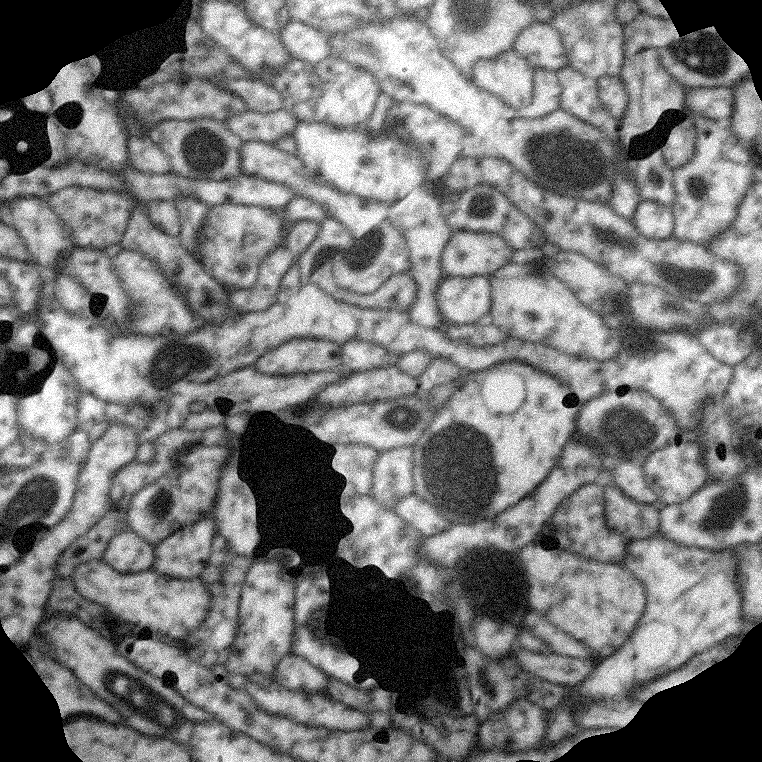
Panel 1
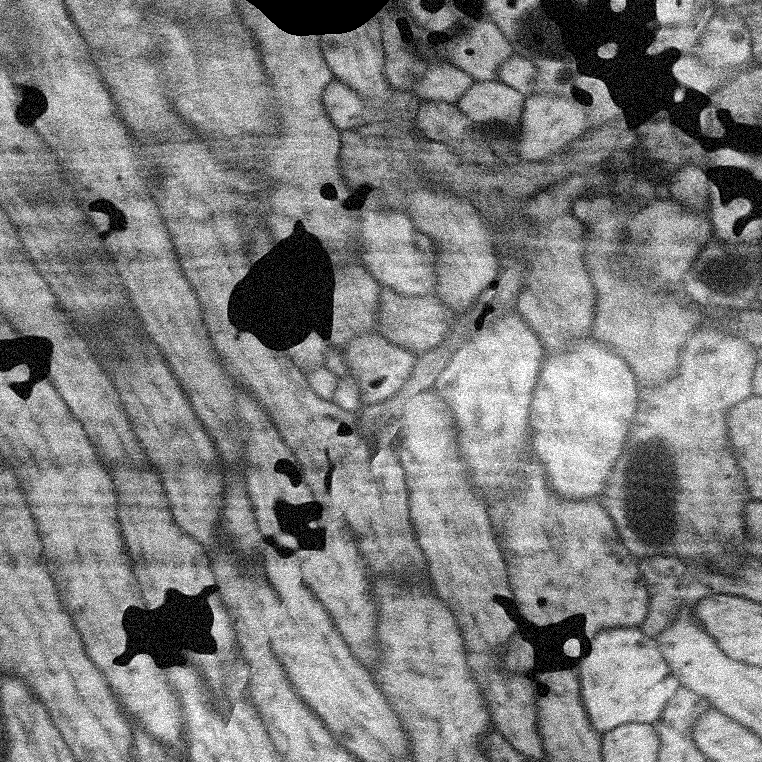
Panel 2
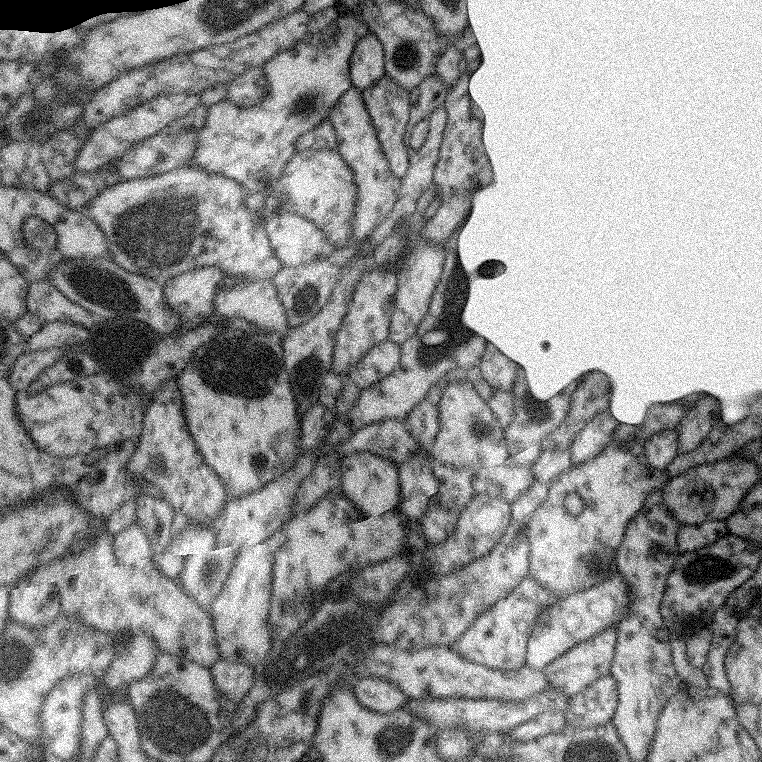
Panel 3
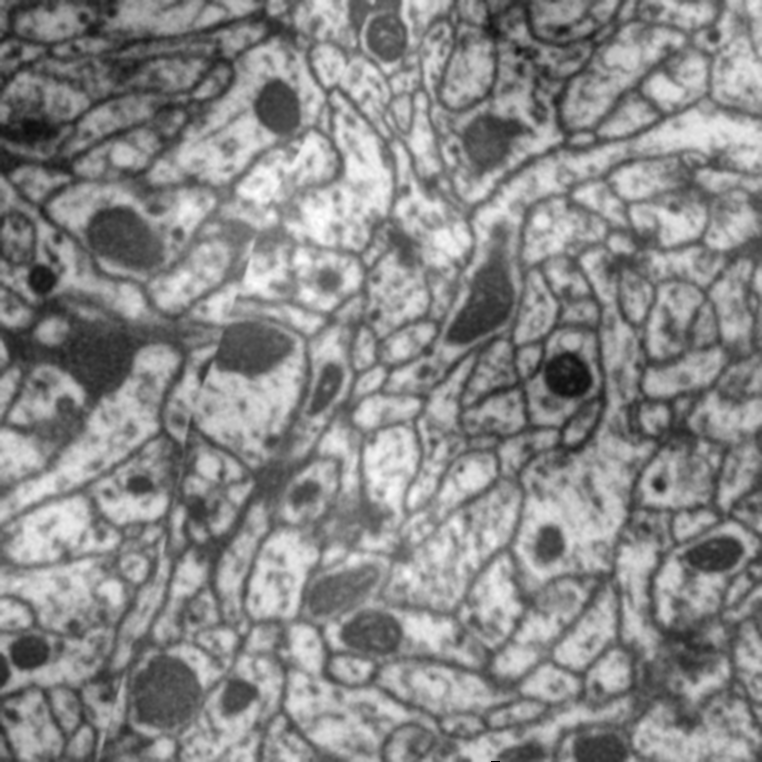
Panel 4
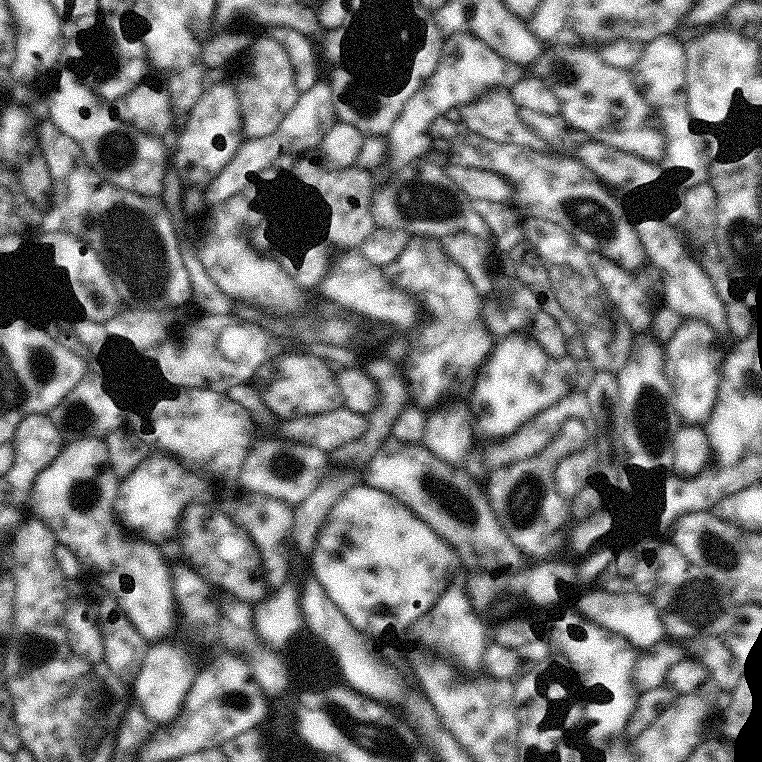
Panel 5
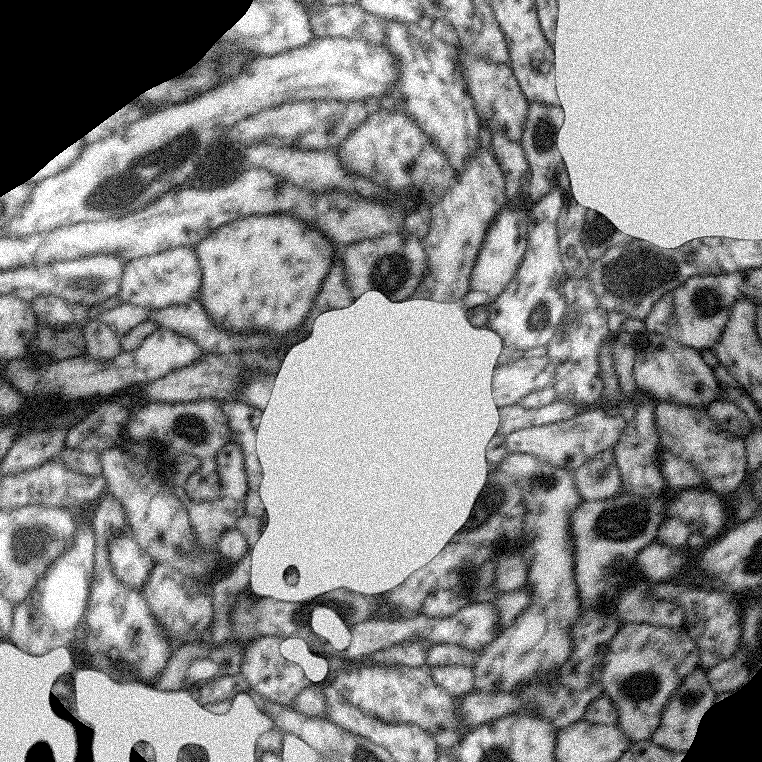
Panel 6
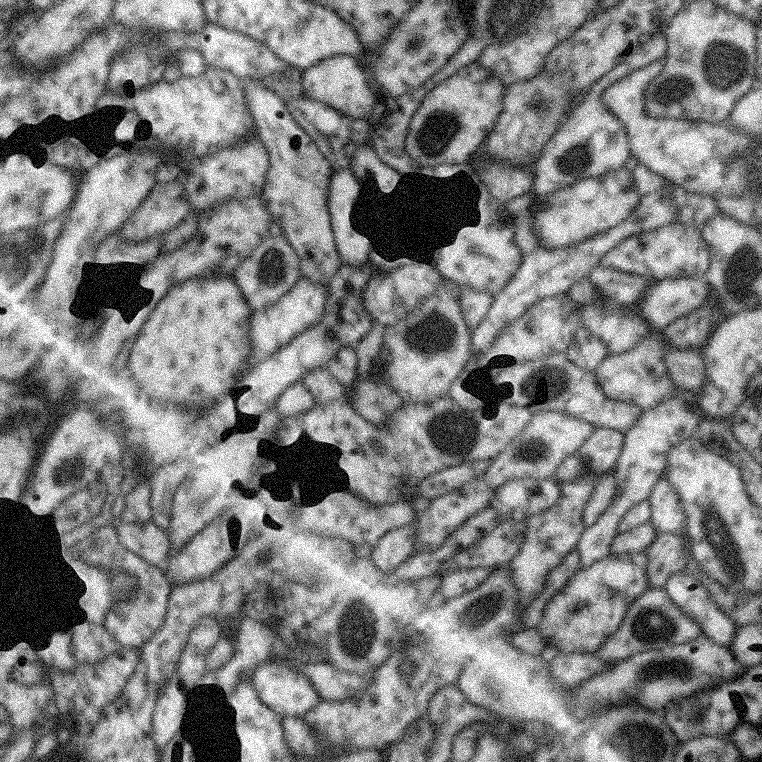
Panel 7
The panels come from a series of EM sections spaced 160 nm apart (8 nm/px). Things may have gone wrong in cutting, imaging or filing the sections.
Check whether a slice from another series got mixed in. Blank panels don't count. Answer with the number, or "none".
2

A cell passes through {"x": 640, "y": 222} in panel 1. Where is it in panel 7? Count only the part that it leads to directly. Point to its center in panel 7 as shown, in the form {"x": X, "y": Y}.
{"x": 289, "y": 692}

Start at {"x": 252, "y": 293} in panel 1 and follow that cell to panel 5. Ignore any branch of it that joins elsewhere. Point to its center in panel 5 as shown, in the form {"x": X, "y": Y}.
{"x": 310, "y": 260}

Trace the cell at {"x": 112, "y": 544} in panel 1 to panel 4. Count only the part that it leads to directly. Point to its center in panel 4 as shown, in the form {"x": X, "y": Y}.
{"x": 331, "y": 65}

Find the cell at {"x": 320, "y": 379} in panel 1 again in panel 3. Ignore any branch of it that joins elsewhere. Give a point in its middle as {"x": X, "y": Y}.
{"x": 470, "y": 160}

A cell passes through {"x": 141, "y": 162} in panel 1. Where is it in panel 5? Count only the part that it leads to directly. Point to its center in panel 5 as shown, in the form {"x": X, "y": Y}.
{"x": 363, "y": 98}

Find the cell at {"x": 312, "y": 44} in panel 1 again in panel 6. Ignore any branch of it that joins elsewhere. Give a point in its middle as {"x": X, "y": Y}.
{"x": 455, "y": 680}

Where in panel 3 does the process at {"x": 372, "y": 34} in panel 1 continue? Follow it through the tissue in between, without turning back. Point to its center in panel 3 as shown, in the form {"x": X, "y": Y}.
{"x": 580, "y": 617}

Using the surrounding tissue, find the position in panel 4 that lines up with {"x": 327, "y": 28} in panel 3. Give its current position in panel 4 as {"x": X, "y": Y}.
{"x": 300, "y": 31}

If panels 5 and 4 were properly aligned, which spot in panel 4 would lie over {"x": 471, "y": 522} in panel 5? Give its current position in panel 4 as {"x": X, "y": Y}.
{"x": 277, "y": 458}

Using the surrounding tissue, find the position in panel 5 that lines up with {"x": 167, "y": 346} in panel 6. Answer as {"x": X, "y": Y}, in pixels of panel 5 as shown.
{"x": 483, "y": 610}

